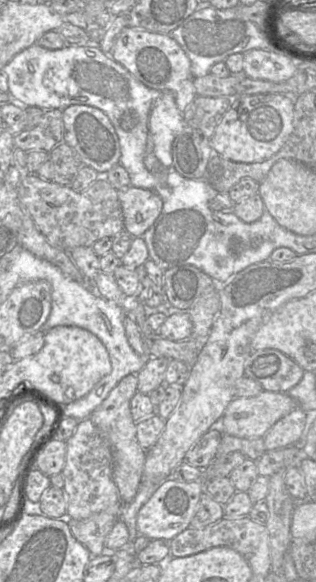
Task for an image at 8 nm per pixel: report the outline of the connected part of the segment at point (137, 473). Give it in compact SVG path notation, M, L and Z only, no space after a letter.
M128 374L110 391L103 402L91 413L89 419L109 440L113 454L113 479L123 504L129 504L136 496L143 481L146 459L144 450L137 440L136 422L130 411L130 401L137 392L137 374Z

